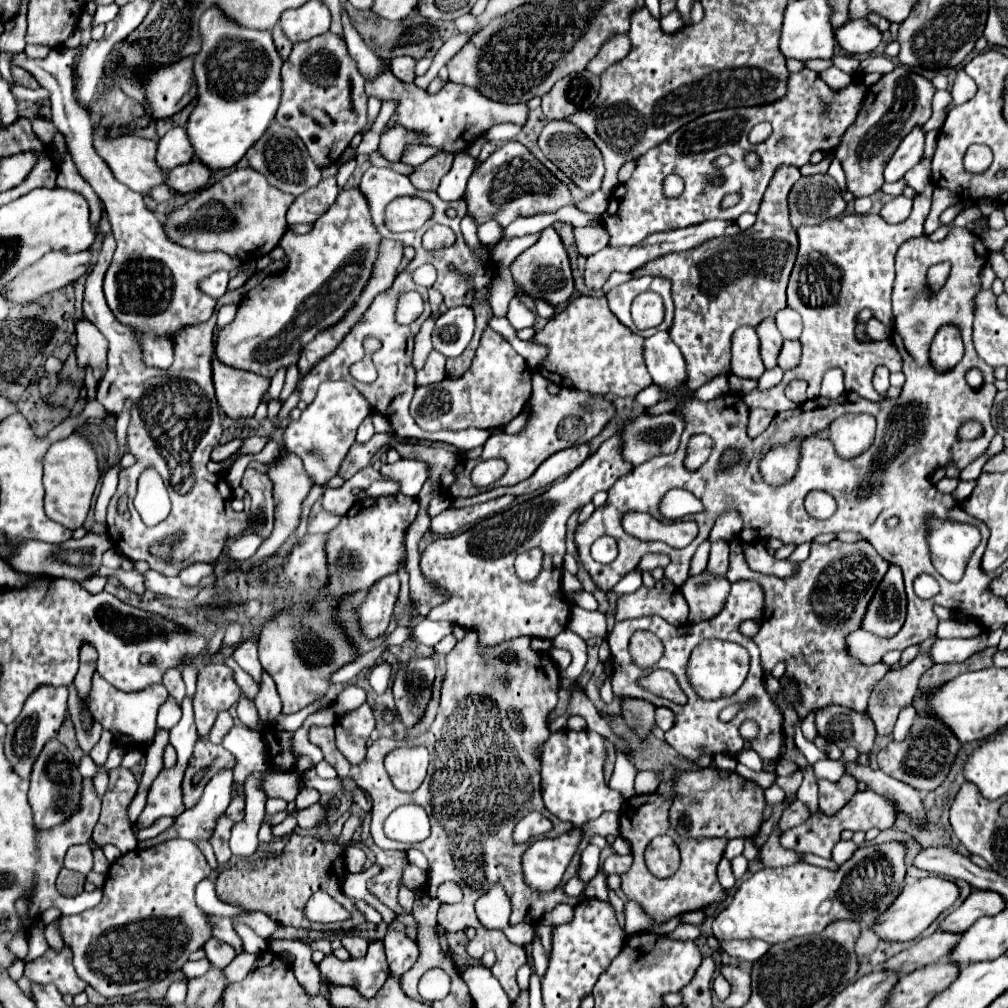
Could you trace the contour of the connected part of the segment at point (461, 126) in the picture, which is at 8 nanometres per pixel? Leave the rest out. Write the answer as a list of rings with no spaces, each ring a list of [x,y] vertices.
[[[386,60],[382,66],[382,72],[378,76],[366,80],[366,94],[378,96],[380,100],[390,100],[390,98],[398,100],[398,108],[388,124],[396,122],[408,130],[424,132],[424,134],[428,134],[426,144],[440,146],[446,152],[460,152],[462,148],[468,148],[480,134],[484,134],[494,124],[500,124],[500,122],[524,124],[526,114],[528,114],[526,104],[506,106],[500,102],[492,102],[492,100],[486,100],[486,96],[478,94],[476,90],[470,90],[468,86],[458,86],[452,82],[448,82],[438,94],[430,96],[426,90],[416,88],[414,84],[404,84],[402,80],[396,80],[396,76],[392,76]]]

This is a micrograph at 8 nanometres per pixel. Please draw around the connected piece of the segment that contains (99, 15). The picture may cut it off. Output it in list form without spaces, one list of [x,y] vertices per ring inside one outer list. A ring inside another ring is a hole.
[[[116,4],[98,6],[93,23],[81,32],[81,44],[78,48],[66,48],[66,46],[52,48],[52,52],[44,60],[32,60],[24,52],[20,52],[18,56],[14,56],[14,66],[28,70],[40,82],[40,86],[50,92],[52,122],[66,136],[78,172],[94,188],[94,192],[100,196],[108,212],[112,234],[118,242],[112,264],[104,278],[104,296],[108,306],[112,308],[112,314],[124,326],[134,330],[140,342],[142,362],[150,368],[168,370],[174,360],[174,344],[172,344],[174,334],[184,326],[192,326],[208,320],[216,308],[216,300],[200,290],[200,282],[206,276],[214,274],[216,270],[234,270],[242,262],[238,258],[226,256],[224,252],[196,252],[196,250],[180,248],[178,244],[170,242],[168,236],[164,234],[164,224],[148,208],[144,208],[142,196],[120,184],[112,176],[108,164],[104,164],[104,160],[100,160],[100,156],[96,154],[94,138],[92,138],[94,130],[88,112],[76,104],[72,94],[74,92],[72,66],[82,46],[90,42],[93,28],[98,24],[108,24],[110,20],[114,20],[116,14],[118,14]]]

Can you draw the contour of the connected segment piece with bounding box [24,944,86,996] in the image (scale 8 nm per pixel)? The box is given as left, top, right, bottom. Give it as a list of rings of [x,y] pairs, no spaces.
[[[64,944],[64,948],[62,948],[62,952],[56,952],[54,948],[48,948],[48,952],[46,952],[44,956],[32,960],[32,962],[26,966],[24,976],[26,976],[32,984],[40,984],[40,986],[44,986],[44,984],[54,984],[62,994],[72,994],[72,996],[84,992],[84,988],[86,988],[84,980],[80,980],[78,974],[76,974],[76,970],[74,970],[72,950],[66,948],[66,944]]]

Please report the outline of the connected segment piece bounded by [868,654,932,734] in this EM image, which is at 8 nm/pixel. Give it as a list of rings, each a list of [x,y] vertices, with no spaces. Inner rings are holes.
[[[918,654],[910,664],[890,670],[872,690],[868,714],[876,724],[878,734],[890,734],[900,708],[910,704],[918,692],[920,676],[932,666],[928,654]]]

